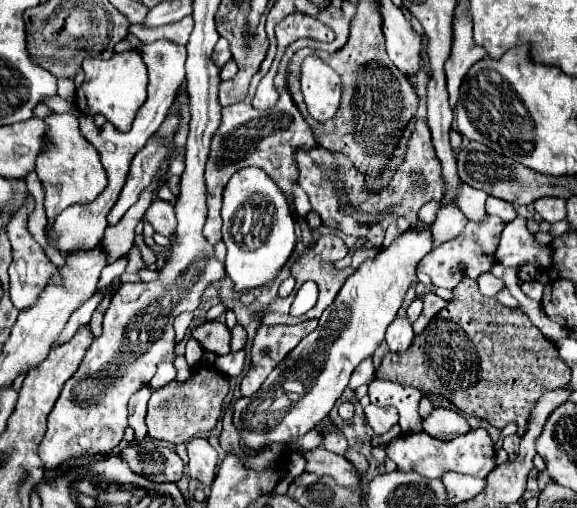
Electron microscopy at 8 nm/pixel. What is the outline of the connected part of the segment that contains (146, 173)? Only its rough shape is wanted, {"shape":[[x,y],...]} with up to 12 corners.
{"shape":[[151,138],[135,154],[127,182],[107,216],[116,225],[151,184],[165,148]]}

